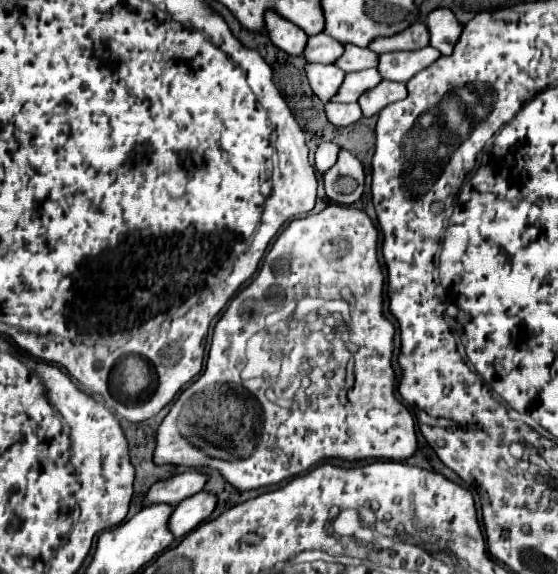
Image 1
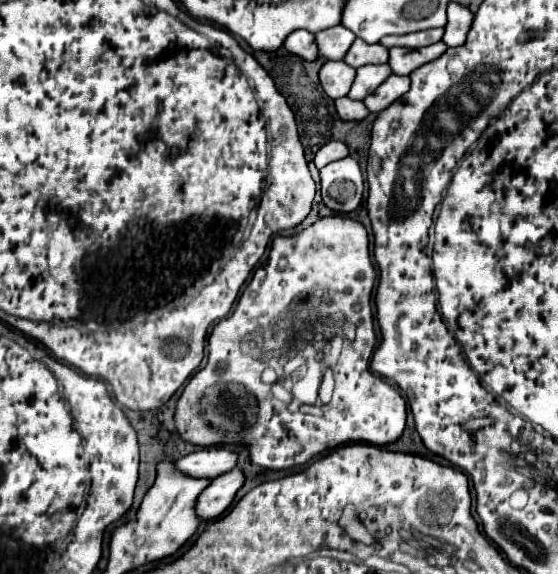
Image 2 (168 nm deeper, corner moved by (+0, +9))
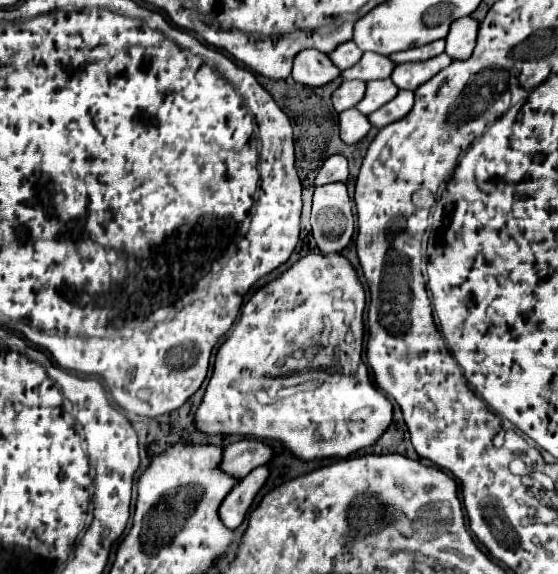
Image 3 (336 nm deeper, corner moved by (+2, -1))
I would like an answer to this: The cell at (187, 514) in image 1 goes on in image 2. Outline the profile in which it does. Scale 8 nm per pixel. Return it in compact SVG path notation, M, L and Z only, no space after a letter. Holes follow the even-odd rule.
M232 468L226 474L220 474L210 480L196 500L196 514L202 520L218 518L234 500L238 488L244 484L244 474L240 468Z

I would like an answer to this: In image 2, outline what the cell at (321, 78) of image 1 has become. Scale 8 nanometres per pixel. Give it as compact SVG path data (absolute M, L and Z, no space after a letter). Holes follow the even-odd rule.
M328 60L328 62L324 62L322 64L322 68L320 68L320 84L322 84L322 88L324 88L324 92L332 98L332 100L336 100L336 98L342 98L342 96L346 96L348 94L348 90L350 90L350 84L354 82L354 68L350 68L346 62L342 62L342 60L338 60L338 62L334 62L334 60Z

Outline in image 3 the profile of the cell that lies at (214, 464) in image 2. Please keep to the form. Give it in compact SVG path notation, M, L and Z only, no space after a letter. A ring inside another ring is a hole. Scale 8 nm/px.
M244 438L226 446L222 468L226 474L244 478L256 466L270 462L272 456L274 456L274 448L270 444L256 438Z

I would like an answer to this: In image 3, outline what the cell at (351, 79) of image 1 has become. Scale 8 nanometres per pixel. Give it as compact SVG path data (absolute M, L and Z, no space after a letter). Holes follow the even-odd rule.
M390 78L388 80L372 80L372 82L368 82L366 96L362 98L362 102L356 108L360 108L362 114L372 114L374 110L382 108L392 98L396 98L396 94L398 94L398 88Z

